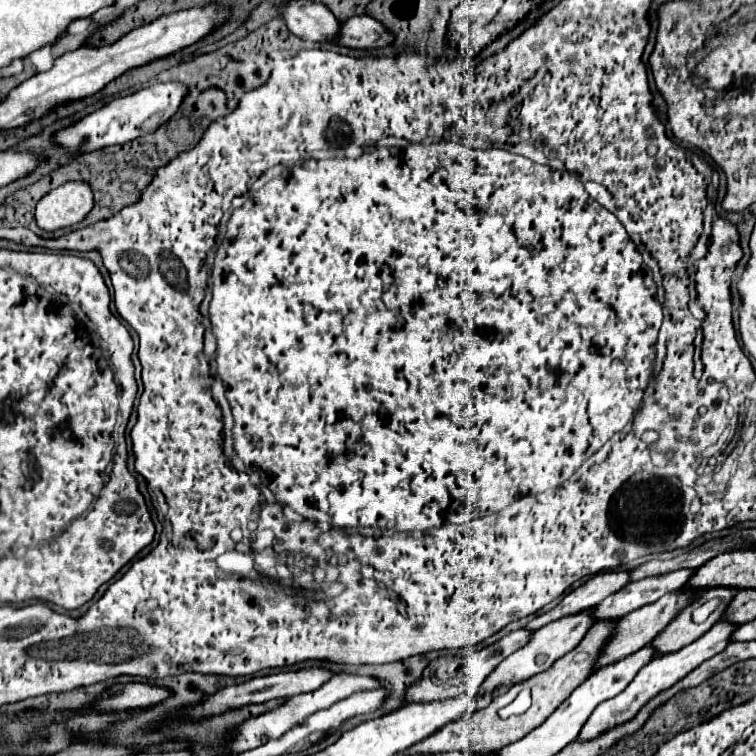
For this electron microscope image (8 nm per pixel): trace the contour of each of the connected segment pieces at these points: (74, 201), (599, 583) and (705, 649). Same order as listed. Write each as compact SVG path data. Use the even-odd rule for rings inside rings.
M66 182L38 202L36 224L46 232L68 228L82 222L92 206L92 190L86 182Z
M606 572L606 574L598 574L592 576L588 582L584 582L580 588L576 588L574 592L570 592L568 596L562 598L560 604L556 604L552 610L532 618L524 628L534 632L554 620L560 620L564 616L570 614L578 614L584 610L594 608L598 602L602 602L606 596L610 596L612 592L618 592L618 588L622 588L628 580L626 580L628 572Z
M720 620L718 624L714 624L714 628L710 628L710 632L706 632L704 636L700 636L696 642L684 646L682 650L674 652L674 654L666 654L666 656L660 656L660 658L654 658L650 664L646 664L646 668L642 668L642 672L638 672L638 676L634 678L634 684L630 684L630 688L624 688L622 694L598 704L598 708L592 712L590 720L582 726L582 732L578 734L576 740L582 740L582 742L588 742L588 740L594 740L598 738L600 734L632 720L638 710L642 710L650 698L656 698L660 692L664 692L666 688L672 688L678 680L682 680L684 676L688 676L698 664L702 664L704 660L710 660L710 656L716 656L718 652L722 652L726 646L728 646L728 636L736 630L738 626L732 624L732 622L726 622L726 620Z

